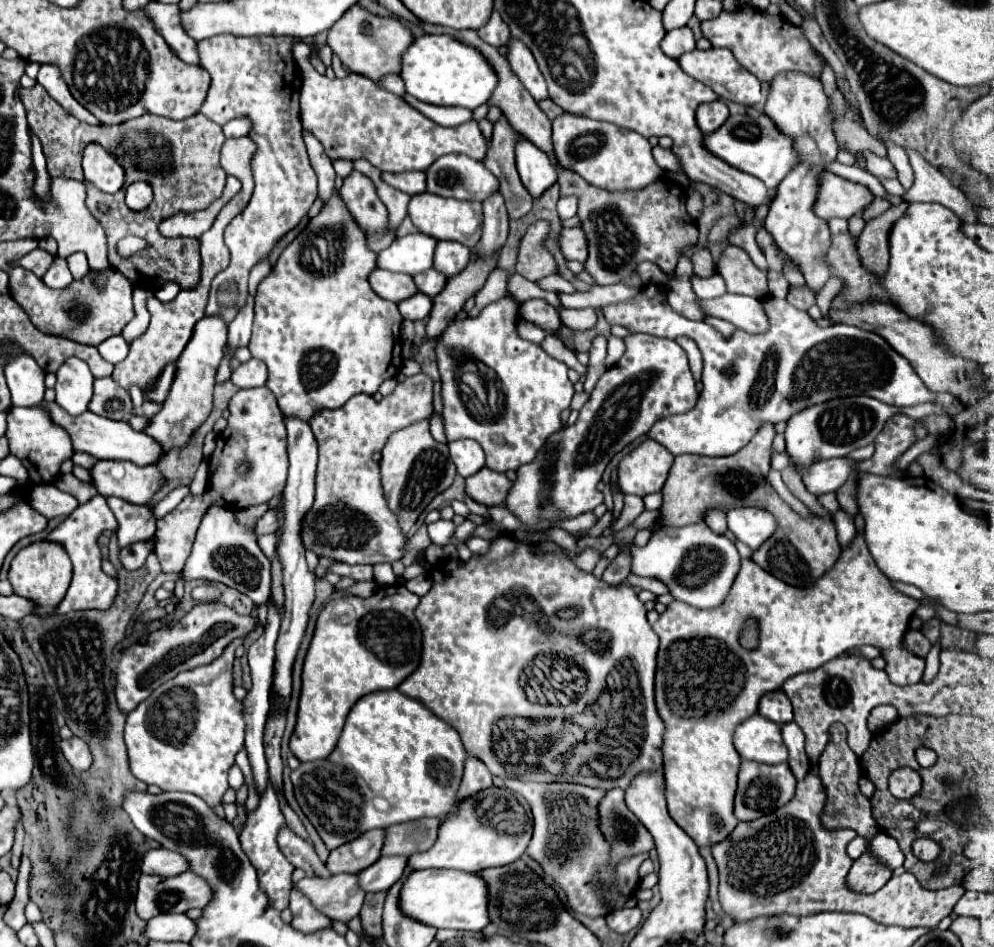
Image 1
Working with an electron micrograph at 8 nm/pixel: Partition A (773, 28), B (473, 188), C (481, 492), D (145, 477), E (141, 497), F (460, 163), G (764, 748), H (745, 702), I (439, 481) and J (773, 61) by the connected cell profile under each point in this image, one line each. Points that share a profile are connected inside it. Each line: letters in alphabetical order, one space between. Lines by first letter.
A J
B F
C
D E
G
H
I

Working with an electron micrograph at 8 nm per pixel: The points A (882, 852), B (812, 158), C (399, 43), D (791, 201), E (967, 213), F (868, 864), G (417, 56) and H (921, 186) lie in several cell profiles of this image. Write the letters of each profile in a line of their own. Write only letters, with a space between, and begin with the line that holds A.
A
B D
C
E H
F
G

